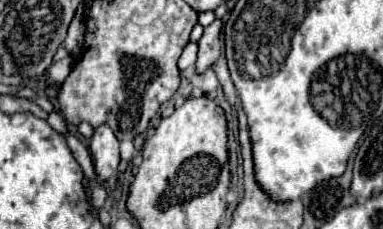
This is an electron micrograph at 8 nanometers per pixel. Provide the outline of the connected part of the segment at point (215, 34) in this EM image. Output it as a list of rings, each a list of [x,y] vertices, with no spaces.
[[[216,18],[210,26],[204,28],[204,34],[202,38],[198,40],[198,62],[196,62],[196,72],[204,72],[206,68],[210,68],[218,56],[221,55],[223,43],[220,39],[220,33],[222,32],[222,20]]]

